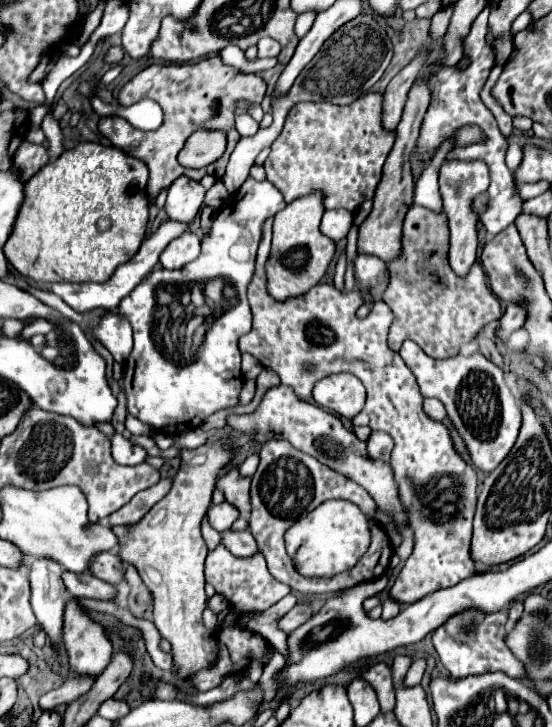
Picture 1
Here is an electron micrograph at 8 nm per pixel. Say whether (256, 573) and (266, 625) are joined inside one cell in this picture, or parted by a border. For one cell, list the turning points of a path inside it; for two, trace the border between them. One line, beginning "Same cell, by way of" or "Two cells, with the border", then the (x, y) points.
Two cells, with the border (241, 619), (241, 617), (248, 614), (265, 612), (276, 602), (284, 598), (284, 596), (292, 592)

